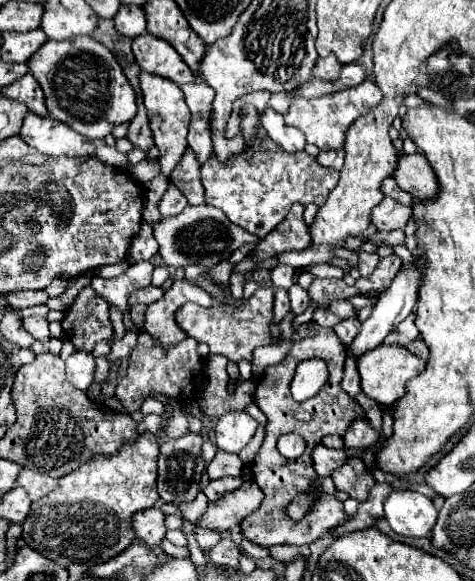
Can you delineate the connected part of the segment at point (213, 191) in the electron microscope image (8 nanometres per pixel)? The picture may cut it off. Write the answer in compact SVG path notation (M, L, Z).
M243 105L241 113L245 113L245 119L241 121L243 137L247 141L245 151L227 163L219 163L213 155L201 167L201 183L205 187L207 205L221 209L229 217L229 221L243 227L245 231L257 237L265 237L283 221L293 203L315 203L321 207L329 191L337 185L339 171L319 165L317 159L307 155L305 151L287 155L271 139L263 143L253 143L251 137L257 127L255 107Z

